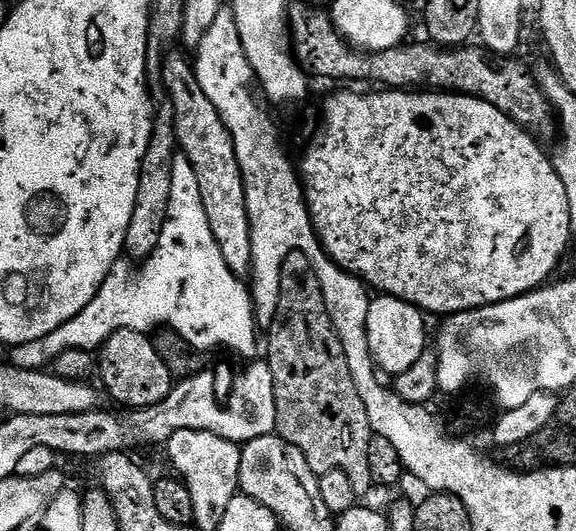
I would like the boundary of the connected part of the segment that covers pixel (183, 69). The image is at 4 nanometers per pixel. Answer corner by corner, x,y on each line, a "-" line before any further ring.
167,55
162,66
162,84
168,90
174,107
174,137
178,139
181,155
186,156
192,170
196,170
200,202
204,202
204,214
208,216
212,238
216,238
216,246
220,248
228,270
239,278
246,278
250,275
252,244
246,214
246,187
236,158
234,139
230,137
216,106
212,106
204,90
200,90
191,61
178,55

